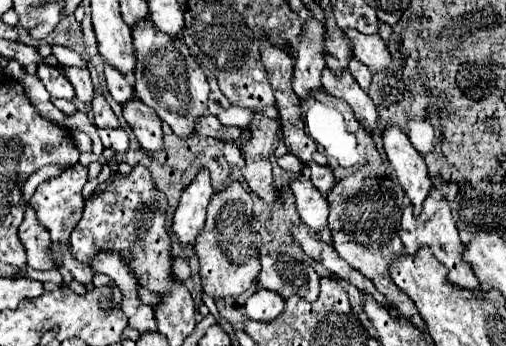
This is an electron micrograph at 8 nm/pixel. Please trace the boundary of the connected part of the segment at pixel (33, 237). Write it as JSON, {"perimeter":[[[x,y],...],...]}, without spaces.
{"perimeter":[[[32,206],[26,208],[24,220],[18,228],[18,238],[26,248],[28,254],[28,266],[34,270],[54,270],[56,264],[52,262],[52,254],[48,254],[48,246],[52,244],[48,230],[44,230],[32,210]]]}

